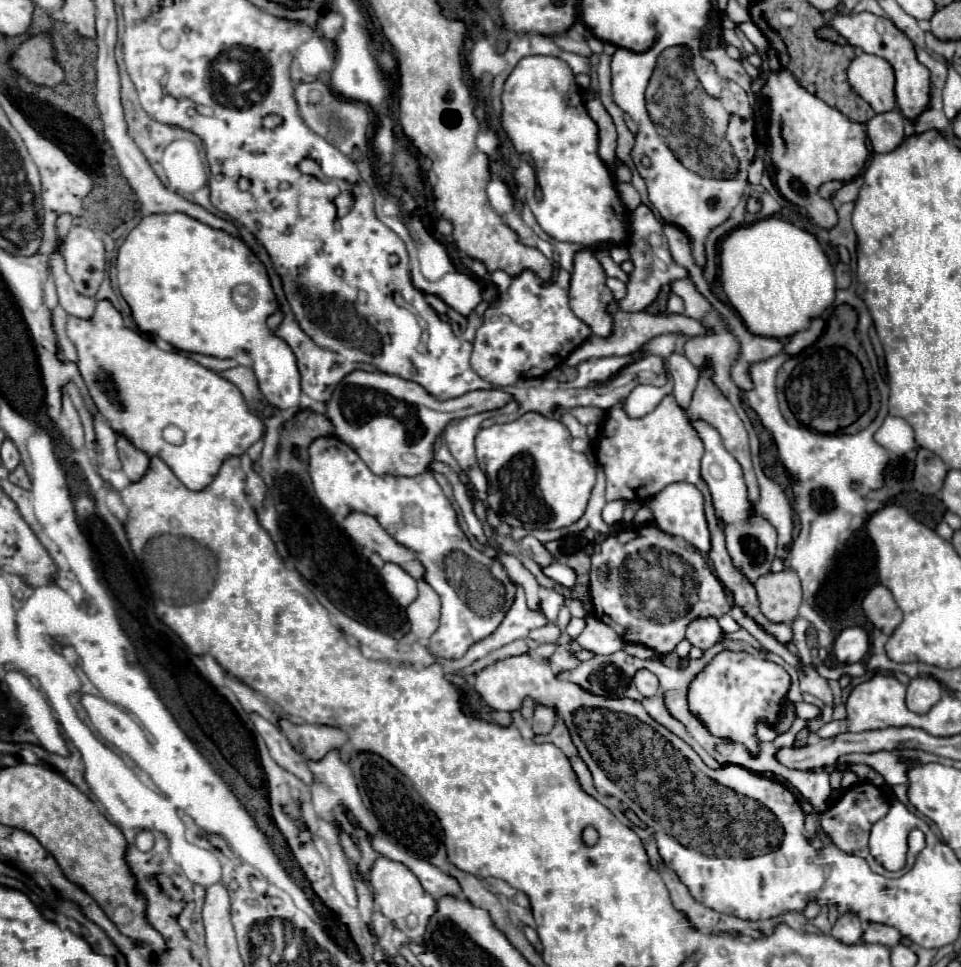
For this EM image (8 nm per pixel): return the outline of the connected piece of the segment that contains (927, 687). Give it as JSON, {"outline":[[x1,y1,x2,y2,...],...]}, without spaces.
{"outline":[[915,677,907,687,907,707,913,713,927,713,943,695,941,685,933,677]]}

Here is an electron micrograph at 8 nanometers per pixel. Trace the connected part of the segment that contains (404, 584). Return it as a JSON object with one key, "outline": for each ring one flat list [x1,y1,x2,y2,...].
{"outline":[[385,563,380,575,387,592,401,607,407,607,415,601,415,597,417,597,415,579,411,579,411,575,407,575,401,567,397,567,393,563]]}

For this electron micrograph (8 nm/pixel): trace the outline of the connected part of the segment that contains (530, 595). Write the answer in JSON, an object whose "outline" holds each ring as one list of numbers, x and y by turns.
{"outline":[[499,551,499,557,501,557,501,563,505,565,507,573,511,575,511,581,521,585,525,589,525,595,527,595,527,605,533,609,533,611,539,611,539,597,537,597,537,591,539,591,539,585,535,581,535,577,519,563,517,557,513,555,507,555,507,553,501,553]]}

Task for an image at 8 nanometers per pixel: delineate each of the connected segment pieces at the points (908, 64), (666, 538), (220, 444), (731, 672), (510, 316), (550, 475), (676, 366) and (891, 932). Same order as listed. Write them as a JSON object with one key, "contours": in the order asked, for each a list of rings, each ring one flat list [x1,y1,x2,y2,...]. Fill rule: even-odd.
{"contours":[[[857,13,849,17,833,15,827,21,827,25,835,29,839,35,843,35,849,45,855,45,865,53,883,57,891,63,897,77,897,85,895,85,897,107,903,115,907,115,907,119,915,119,915,115,923,111,923,103,927,103,927,95,929,95,929,71,915,59,915,49,911,47,911,39,903,31,899,31,891,21,883,17,875,17,871,13]],[[653,525,645,527,631,527,609,535,601,545,599,551,593,555,591,563,591,603,593,613,599,621,607,623,623,641,633,641,655,649,657,653,671,653,675,645,685,637,683,631,687,623,695,617,715,615,721,617,729,613,731,605,727,603,725,587,721,581,711,573,709,565,701,557,699,551,685,549,675,539]],[[107,299,97,301,97,309,91,319,69,315,67,335,77,347,77,355,79,355,77,367,85,381,85,387,97,411,109,421,111,429,115,433,121,433,125,439,129,439,147,457,163,459,187,489,191,491,205,489,215,479,217,471,227,459,241,457,257,439,265,435,263,419,259,419,247,409,241,391,231,381,223,379,219,373,195,363,193,359,181,353,169,353,169,351,159,349,153,341,125,327,121,313,111,305,111,301],[167,423,175,423,177,427,185,431,183,445,169,445,161,439,161,431]],[[735,651,717,653,703,671,699,671,689,683,687,703,689,711,707,727,715,737,743,743,755,757,759,755,759,741,755,737,755,725,763,723,773,727,783,711,783,701,791,687,789,675,755,675,755,663,751,659,739,659]],[[529,270,513,279,509,299,485,311,483,325,477,329,473,341,471,367,481,379,505,387,517,379,543,377,565,363,569,353,591,335,591,329,569,307,569,279,571,275,567,271,559,271,553,283,543,283]],[[535,413,477,433,477,463,489,481,489,503,507,525,561,529,581,519,595,485,595,465,583,453,573,451,569,443,571,435,559,419]],[[671,353,667,357,667,361,669,361,673,381,675,381,673,395,675,395,675,399,677,399,677,403,681,407,687,407,689,401,691,401,691,395,693,395,693,391,697,387,699,371,685,355,679,355,679,353]],[[869,923,865,927,863,941,865,943,881,943,885,947,891,947,891,945,897,945,901,941,901,933,895,927,887,927,887,925,879,925,879,923]]]}

